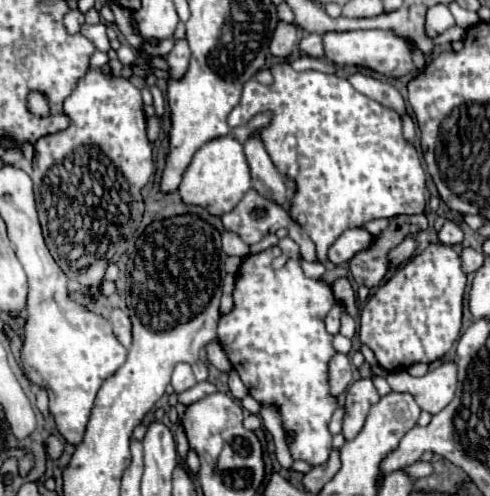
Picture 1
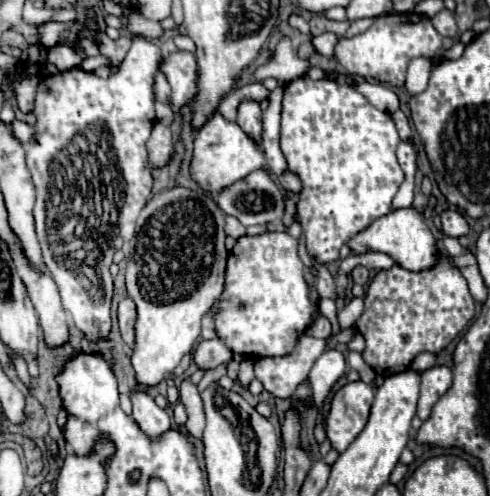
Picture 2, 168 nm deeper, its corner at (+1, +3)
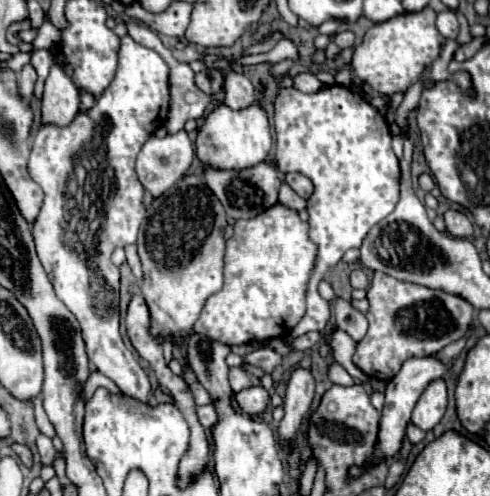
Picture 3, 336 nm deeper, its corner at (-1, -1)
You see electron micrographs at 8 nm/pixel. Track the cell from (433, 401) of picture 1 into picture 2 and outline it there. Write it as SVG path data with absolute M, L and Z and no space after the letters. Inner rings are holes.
M434 366L420 374L418 418L426 420L438 398L452 386L452 370L448 366Z

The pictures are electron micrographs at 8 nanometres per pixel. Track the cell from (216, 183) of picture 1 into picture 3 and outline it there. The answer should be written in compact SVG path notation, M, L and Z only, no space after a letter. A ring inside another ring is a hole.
M258 84L256 100L242 110L230 110L228 106L220 104L208 114L202 130L198 132L198 140L196 140L198 158L204 162L204 166L244 170L244 168L256 166L258 162L266 160L268 150L272 148L272 134L270 134L268 114L260 106L262 92L264 92L264 86Z

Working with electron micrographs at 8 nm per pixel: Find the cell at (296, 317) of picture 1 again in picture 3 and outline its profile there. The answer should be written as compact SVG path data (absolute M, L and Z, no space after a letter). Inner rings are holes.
M280 202L250 220L238 220L232 238L226 240L224 288L206 300L194 332L222 344L284 336L286 328L292 328L304 316L306 288L314 272L316 252L318 246L308 236L308 222Z

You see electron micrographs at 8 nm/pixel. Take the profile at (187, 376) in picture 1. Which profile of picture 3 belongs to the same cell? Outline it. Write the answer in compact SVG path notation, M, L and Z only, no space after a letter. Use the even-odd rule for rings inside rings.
M214 404L198 406L198 418L200 418L200 424L202 424L204 428L212 428L212 426L218 422L218 414L216 414Z

